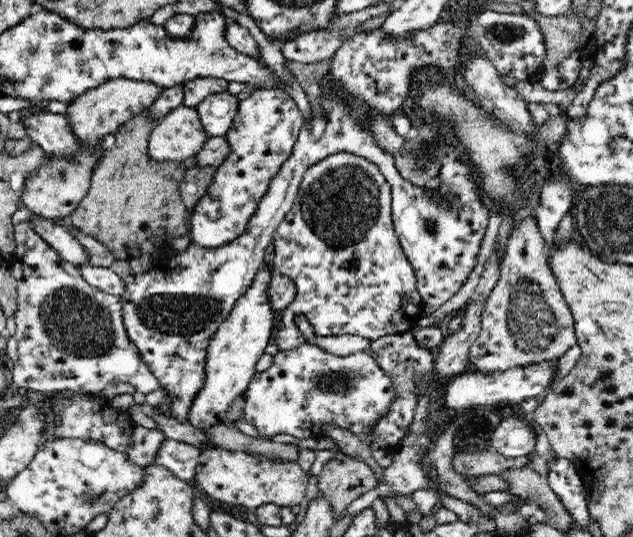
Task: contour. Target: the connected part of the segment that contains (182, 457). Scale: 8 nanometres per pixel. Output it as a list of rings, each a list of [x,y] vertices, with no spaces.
[[[166,438],[155,455],[155,465],[162,465],[187,483],[193,482],[201,451],[193,444]]]

